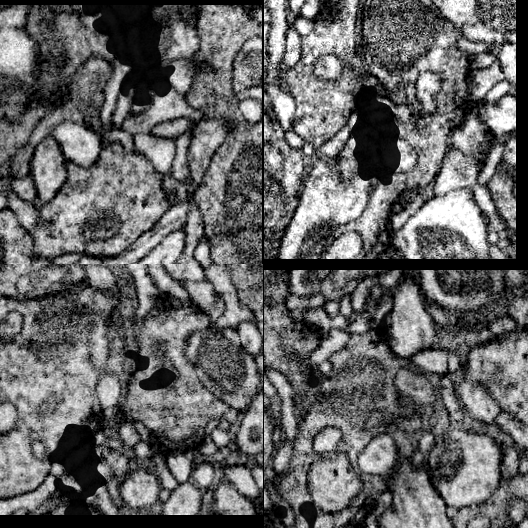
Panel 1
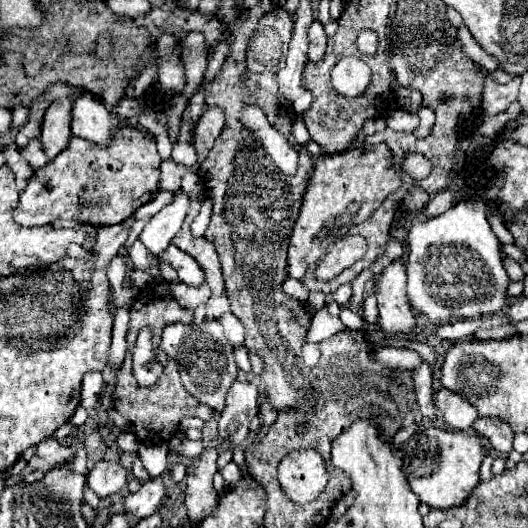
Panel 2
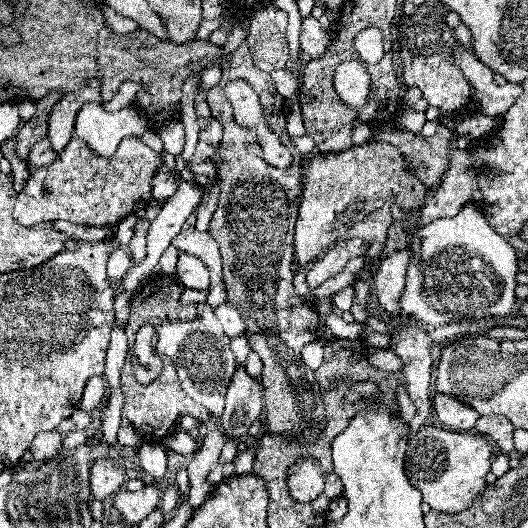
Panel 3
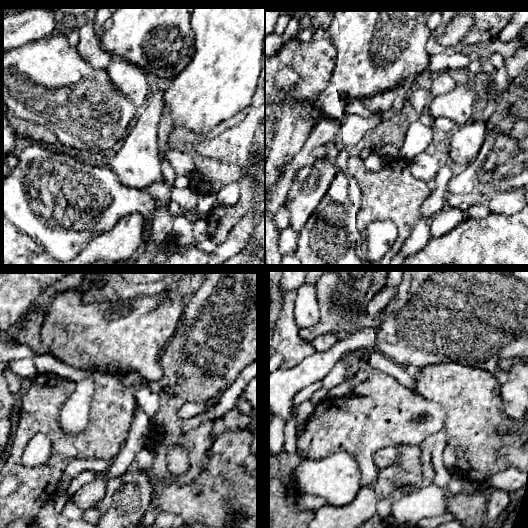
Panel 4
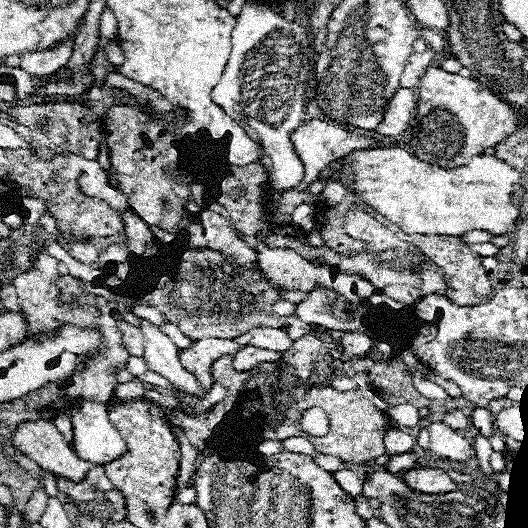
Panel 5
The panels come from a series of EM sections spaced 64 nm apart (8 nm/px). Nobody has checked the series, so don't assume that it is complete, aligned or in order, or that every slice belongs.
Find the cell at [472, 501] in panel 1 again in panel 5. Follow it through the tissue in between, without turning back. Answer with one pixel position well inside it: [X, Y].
[456, 118]

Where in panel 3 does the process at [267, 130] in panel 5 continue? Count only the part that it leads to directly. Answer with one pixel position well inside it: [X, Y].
[461, 269]

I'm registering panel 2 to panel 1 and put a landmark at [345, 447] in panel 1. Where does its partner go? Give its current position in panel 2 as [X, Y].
[320, 436]

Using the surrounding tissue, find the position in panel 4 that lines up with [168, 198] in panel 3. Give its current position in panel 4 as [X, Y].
[300, 394]

